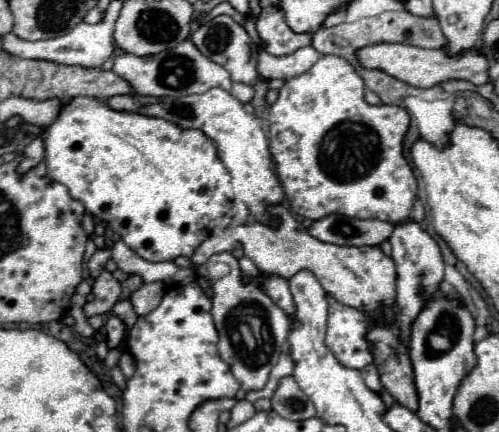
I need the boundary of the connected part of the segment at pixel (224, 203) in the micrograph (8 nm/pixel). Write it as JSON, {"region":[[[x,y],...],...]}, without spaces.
{"region":[[[74,97],[68,103],[62,105],[58,111],[58,117],[44,129],[44,144],[40,137],[36,137],[23,151],[17,172],[24,174],[44,159],[46,169],[50,177],[62,185],[68,187],[70,195],[76,201],[82,201],[86,205],[86,211],[94,215],[100,221],[106,221],[110,229],[120,235],[120,239],[142,259],[146,261],[174,261],[176,257],[192,257],[198,245],[208,237],[208,223],[212,221],[214,213],[220,213],[220,209],[228,209],[232,205],[232,183],[226,167],[222,165],[218,157],[218,149],[214,149],[214,141],[206,137],[204,133],[198,133],[198,129],[178,129],[178,125],[170,125],[170,121],[162,121],[160,117],[142,117],[140,113],[118,113],[116,109],[110,109],[108,101],[96,99],[96,97]]]}

